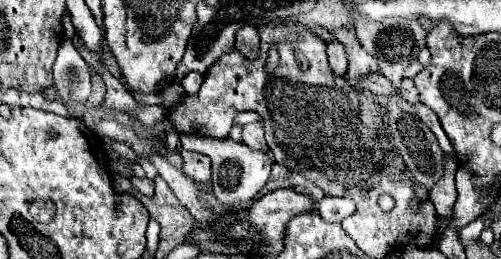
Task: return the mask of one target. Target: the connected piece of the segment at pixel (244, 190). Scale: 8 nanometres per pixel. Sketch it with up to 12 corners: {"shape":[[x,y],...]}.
{"shape":[[181,133],[183,149],[213,163],[213,193],[223,203],[255,199],[271,177],[265,151]]}

